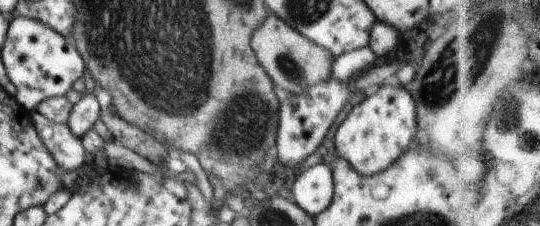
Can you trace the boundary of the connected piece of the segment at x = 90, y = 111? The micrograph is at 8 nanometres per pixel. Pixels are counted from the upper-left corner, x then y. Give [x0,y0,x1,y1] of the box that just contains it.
[66,86,101,138]

